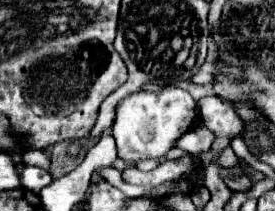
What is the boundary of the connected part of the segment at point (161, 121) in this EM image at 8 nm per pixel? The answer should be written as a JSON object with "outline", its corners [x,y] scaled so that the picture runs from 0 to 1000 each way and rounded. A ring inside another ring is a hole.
{"outline":[[[636,398],[600,408],[585,445],[556,445],[535,427],[505,427],[469,445],[425,493],[418,578],[411,578],[411,654],[425,673],[425,730],[447,758],[527,758],[527,749],[585,749],[607,711],[636,692],[658,635],[687,616],[716,550],[716,493],[695,445]]]}

